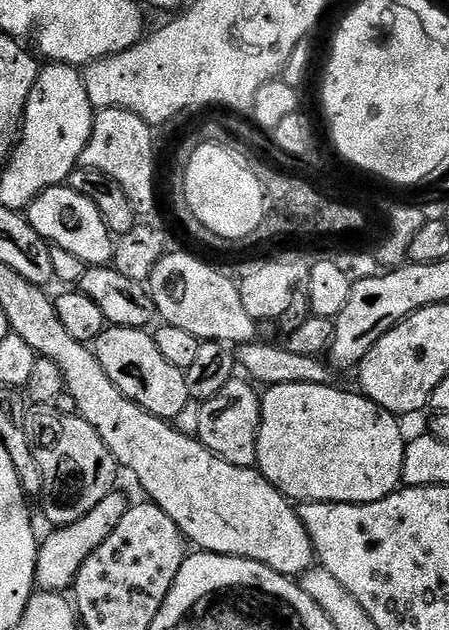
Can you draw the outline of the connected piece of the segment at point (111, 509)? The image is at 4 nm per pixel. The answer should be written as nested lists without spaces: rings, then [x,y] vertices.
[[[116,491],[105,495],[85,519],[81,519],[72,525],[61,525],[50,530],[51,534],[42,538],[37,555],[37,567],[35,568],[35,583],[42,592],[66,594],[74,586],[77,579],[77,571],[81,571],[81,563],[117,531],[117,523],[125,519],[125,511],[129,508],[129,500],[122,491]]]

